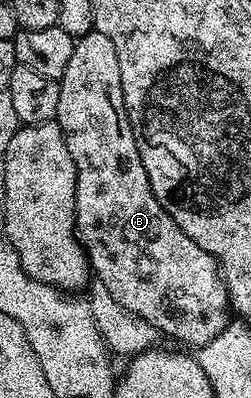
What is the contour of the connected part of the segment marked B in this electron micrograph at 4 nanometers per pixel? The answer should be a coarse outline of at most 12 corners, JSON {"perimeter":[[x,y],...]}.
{"perimeter":[[77,39],[56,121],[74,228],[116,304],[194,346],[232,318],[218,260],[148,184],[120,60]]}

